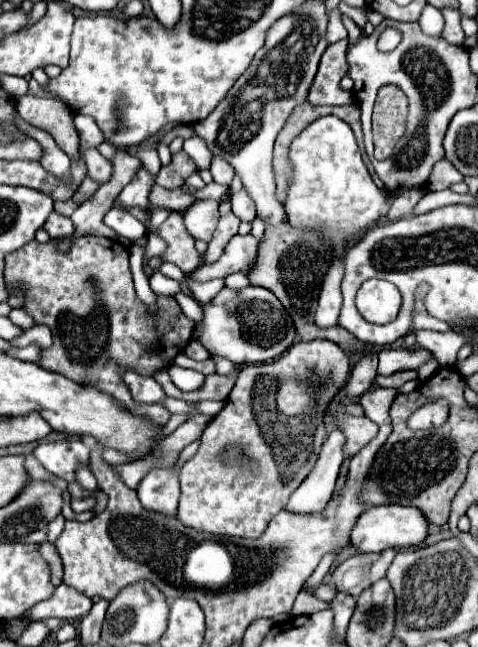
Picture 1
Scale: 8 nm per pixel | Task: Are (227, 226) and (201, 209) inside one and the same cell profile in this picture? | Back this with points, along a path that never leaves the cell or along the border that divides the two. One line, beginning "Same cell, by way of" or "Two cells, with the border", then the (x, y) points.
Two cells, with the border (208, 243), (210, 243), (214, 230), (216, 229), (217, 223), (220, 219), (220, 201)

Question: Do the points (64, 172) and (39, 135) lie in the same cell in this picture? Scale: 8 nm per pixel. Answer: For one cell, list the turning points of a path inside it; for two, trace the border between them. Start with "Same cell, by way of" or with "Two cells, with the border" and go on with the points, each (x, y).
Same cell, by way of (55, 153)

